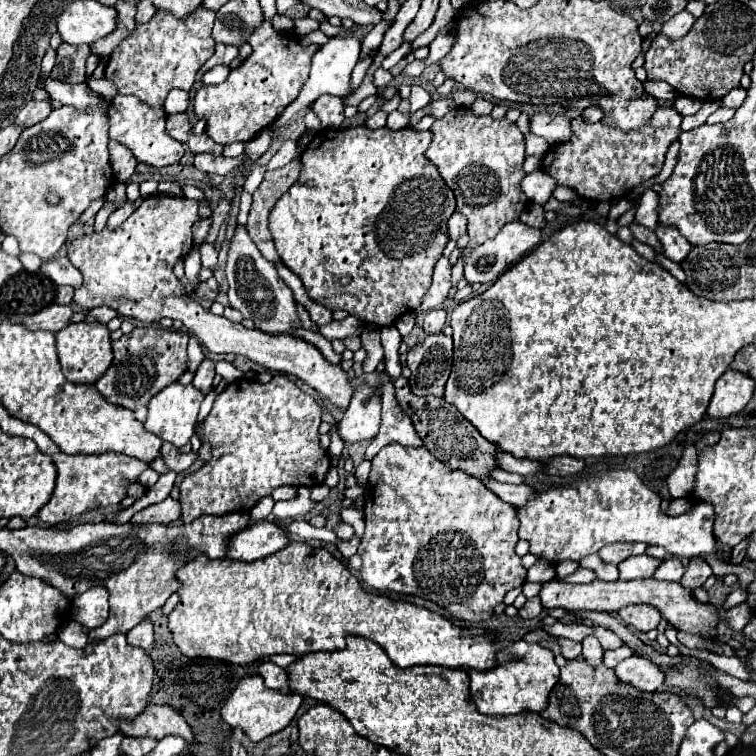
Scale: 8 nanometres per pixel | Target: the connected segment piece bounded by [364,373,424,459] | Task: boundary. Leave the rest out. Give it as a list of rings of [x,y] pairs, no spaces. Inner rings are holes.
[[[380,373],[384,379],[382,385],[382,425],[378,435],[372,439],[368,445],[364,457],[374,459],[376,453],[386,447],[388,443],[400,443],[400,445],[412,445],[412,447],[422,447],[422,439],[418,437],[410,417],[402,413],[398,401],[394,401],[394,389],[392,383],[388,381],[388,373]]]

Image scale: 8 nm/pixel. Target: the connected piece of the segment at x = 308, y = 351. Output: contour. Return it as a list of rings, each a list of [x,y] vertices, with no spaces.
[[[156,193],[142,199],[140,207],[116,229],[104,227],[100,233],[82,235],[68,243],[68,259],[82,273],[82,287],[74,289],[74,303],[84,311],[106,305],[120,317],[130,317],[144,323],[160,321],[162,317],[182,321],[212,353],[244,355],[250,361],[262,365],[268,371],[288,373],[318,393],[326,395],[336,407],[346,409],[350,403],[350,383],[346,371],[340,365],[332,365],[310,343],[298,337],[268,335],[258,329],[246,329],[232,323],[226,317],[212,315],[196,299],[188,297],[188,291],[180,279],[172,273],[178,259],[184,259],[192,249],[192,225],[198,221],[198,201],[180,199]]]

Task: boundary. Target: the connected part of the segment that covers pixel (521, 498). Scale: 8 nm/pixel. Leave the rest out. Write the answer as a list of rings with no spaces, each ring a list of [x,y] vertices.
[[[492,477],[488,479],[482,479],[482,483],[486,485],[486,489],[490,489],[492,493],[496,493],[502,501],[518,507],[518,505],[524,505],[530,497],[534,497],[534,489],[528,487],[528,485],[508,485],[508,483],[498,483],[494,481]]]

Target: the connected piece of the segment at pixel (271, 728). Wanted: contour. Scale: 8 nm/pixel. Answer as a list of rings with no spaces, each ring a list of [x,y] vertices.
[[[252,675],[252,677],[244,677],[244,679],[236,685],[236,689],[234,689],[232,695],[228,697],[228,701],[224,703],[224,707],[222,707],[220,713],[222,713],[222,719],[224,719],[232,729],[240,727],[240,729],[250,737],[250,741],[258,743],[258,741],[262,741],[264,737],[282,731],[282,729],[294,719],[300,703],[302,703],[302,697],[300,697],[300,695],[270,691],[270,689],[264,687],[262,677]]]

